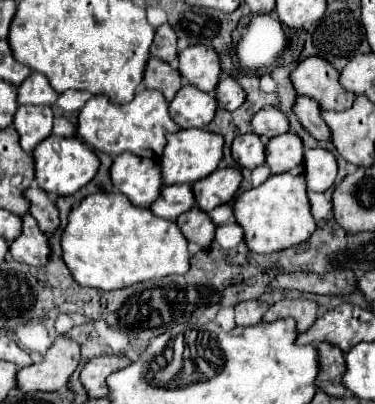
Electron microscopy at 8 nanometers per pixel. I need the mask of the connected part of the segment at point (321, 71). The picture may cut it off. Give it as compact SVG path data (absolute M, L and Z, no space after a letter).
M321 57L303 59L293 69L291 83L299 95L315 99L321 109L345 111L355 99L353 93L339 85L339 71L335 71L335 67Z

